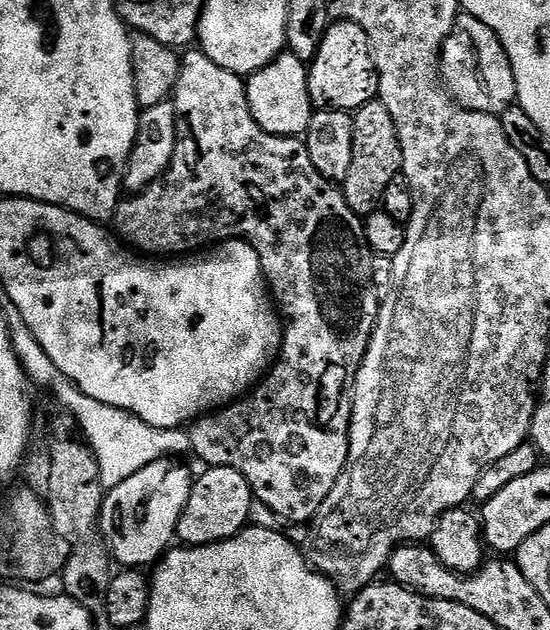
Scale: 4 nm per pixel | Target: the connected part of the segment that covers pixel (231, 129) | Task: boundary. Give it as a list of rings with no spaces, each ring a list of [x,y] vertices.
[[[201,39],[189,44],[183,54],[178,88],[182,103],[182,119],[179,121],[177,147],[174,155],[168,160],[168,164],[152,177],[151,183],[145,189],[135,195],[125,196],[121,200],[114,214],[116,229],[125,237],[123,240],[133,250],[145,249],[148,252],[145,254],[148,255],[188,255],[193,251],[203,250],[209,243],[229,240],[233,236],[232,229],[241,229],[244,232],[241,233],[243,240],[250,241],[256,246],[270,292],[286,318],[284,344],[278,360],[251,392],[199,418],[191,426],[190,433],[194,438],[194,453],[197,453],[202,460],[208,461],[204,463],[209,466],[229,465],[242,471],[245,479],[252,484],[252,492],[259,504],[261,501],[262,504],[269,505],[278,516],[285,517],[288,521],[311,522],[316,512],[322,507],[326,495],[330,495],[330,491],[338,483],[342,471],[348,465],[348,432],[352,426],[352,386],[356,383],[360,364],[364,362],[366,351],[377,332],[376,320],[380,317],[380,293],[376,290],[376,260],[378,257],[373,252],[371,243],[368,242],[365,218],[350,207],[350,203],[344,197],[343,188],[337,184],[338,178],[330,175],[326,167],[322,167],[318,159],[318,147],[315,140],[308,135],[297,136],[295,138],[296,149],[292,149],[293,134],[284,133],[265,120],[256,102],[256,79],[253,70],[227,57],[211,40]]]

